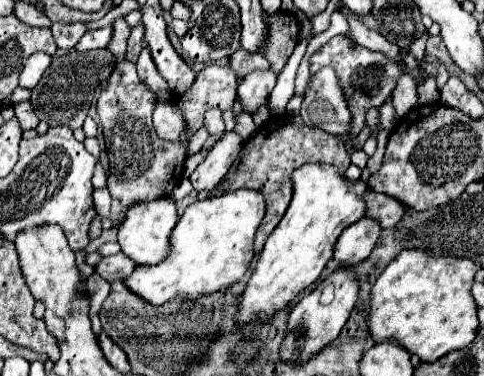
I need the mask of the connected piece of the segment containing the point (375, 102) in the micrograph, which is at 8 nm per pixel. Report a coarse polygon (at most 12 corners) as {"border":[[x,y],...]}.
{"border":[[333,37],[311,57],[311,73],[331,65],[351,109],[351,135],[367,111],[393,95],[405,73],[381,51]]}

